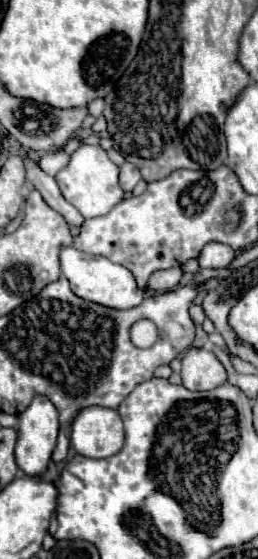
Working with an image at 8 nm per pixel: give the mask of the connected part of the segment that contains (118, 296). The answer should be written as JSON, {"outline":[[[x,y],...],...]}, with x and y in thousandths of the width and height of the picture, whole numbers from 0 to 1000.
{"outline":[[[248,442],[233,453],[233,481],[240,481],[240,492],[271,503],[279,521],[310,535],[333,535],[403,549],[434,549],[434,553],[535,549],[558,535],[558,521],[535,517],[512,488],[488,478],[411,463],[403,456],[349,456],[287,442]]]}

